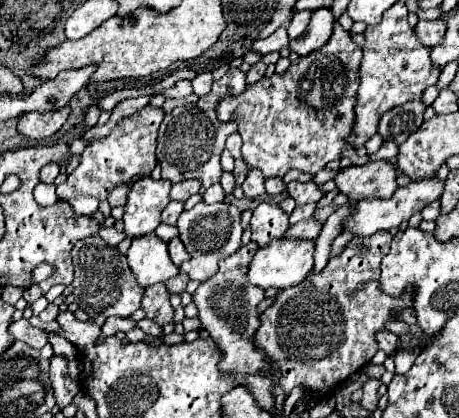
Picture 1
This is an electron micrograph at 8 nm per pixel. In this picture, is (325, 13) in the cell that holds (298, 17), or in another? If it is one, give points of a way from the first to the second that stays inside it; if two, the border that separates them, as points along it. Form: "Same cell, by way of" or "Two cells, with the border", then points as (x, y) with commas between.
Two cells, with the border (290, 40), (299, 39), (305, 33), (305, 30), (307, 29), (307, 26), (309, 25), (311, 19), (312, 11)

